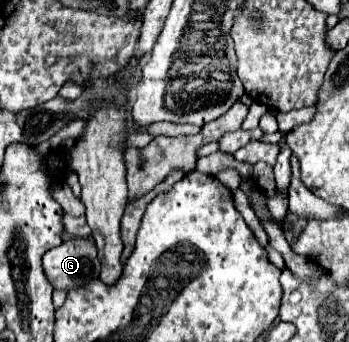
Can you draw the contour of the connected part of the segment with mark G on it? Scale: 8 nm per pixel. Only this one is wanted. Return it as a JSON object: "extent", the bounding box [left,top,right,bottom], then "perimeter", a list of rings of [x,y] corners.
{"extent":[42,238,100,290],"perimeter":[[[72,238],[48,250],[42,258],[44,274],[54,290],[74,290],[100,276],[96,244],[90,238]]]}

